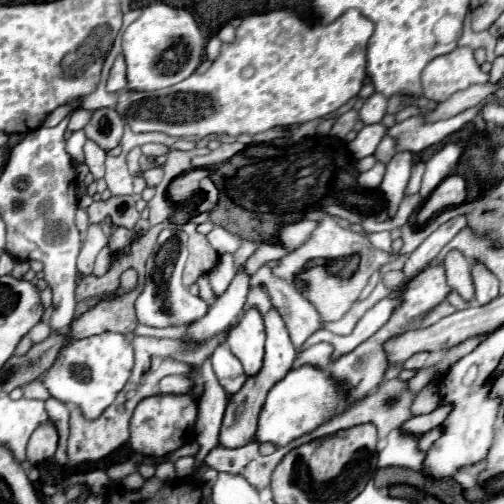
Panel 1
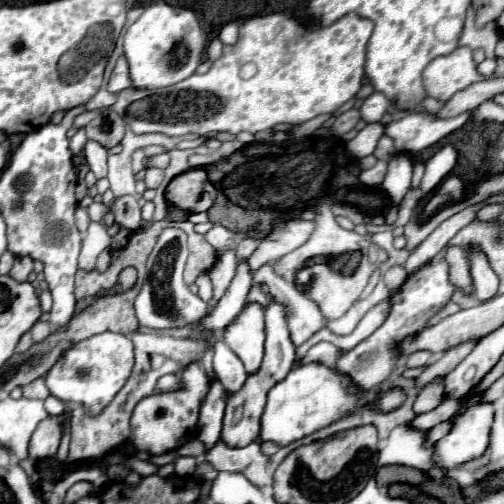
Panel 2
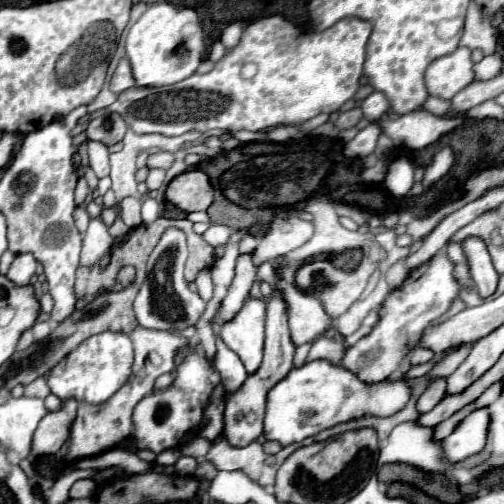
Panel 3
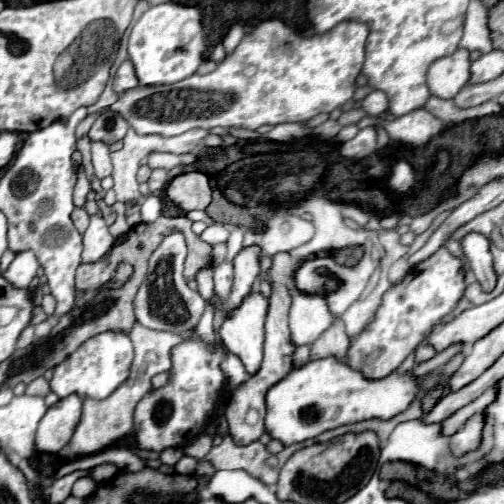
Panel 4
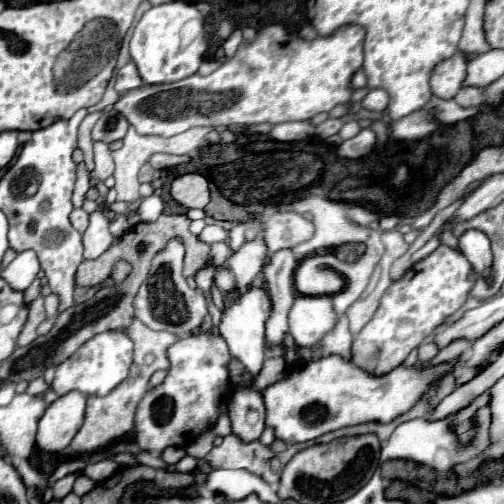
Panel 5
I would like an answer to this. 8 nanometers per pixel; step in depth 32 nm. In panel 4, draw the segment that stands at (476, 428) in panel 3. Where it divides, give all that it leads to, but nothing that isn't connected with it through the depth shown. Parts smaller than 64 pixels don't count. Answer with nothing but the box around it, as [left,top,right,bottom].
[450,412,484,458]

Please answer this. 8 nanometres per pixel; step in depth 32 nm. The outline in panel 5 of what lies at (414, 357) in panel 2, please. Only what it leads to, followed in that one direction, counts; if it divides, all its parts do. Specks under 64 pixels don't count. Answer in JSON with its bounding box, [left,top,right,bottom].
[418,342,438,362]

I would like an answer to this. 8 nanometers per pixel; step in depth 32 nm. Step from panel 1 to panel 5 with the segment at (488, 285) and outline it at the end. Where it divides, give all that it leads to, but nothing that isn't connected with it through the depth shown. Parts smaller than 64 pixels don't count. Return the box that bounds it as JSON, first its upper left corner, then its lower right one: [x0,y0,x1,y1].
[460,230,492,282]

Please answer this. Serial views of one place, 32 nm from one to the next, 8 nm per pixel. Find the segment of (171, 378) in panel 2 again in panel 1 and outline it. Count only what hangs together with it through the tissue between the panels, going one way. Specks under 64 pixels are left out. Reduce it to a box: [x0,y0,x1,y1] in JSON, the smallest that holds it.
[160,376,194,394]

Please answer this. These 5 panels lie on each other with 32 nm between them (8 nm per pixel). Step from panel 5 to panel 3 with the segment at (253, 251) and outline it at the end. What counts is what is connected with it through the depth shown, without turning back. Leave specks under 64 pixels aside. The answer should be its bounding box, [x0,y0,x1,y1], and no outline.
[212,254,256,324]

